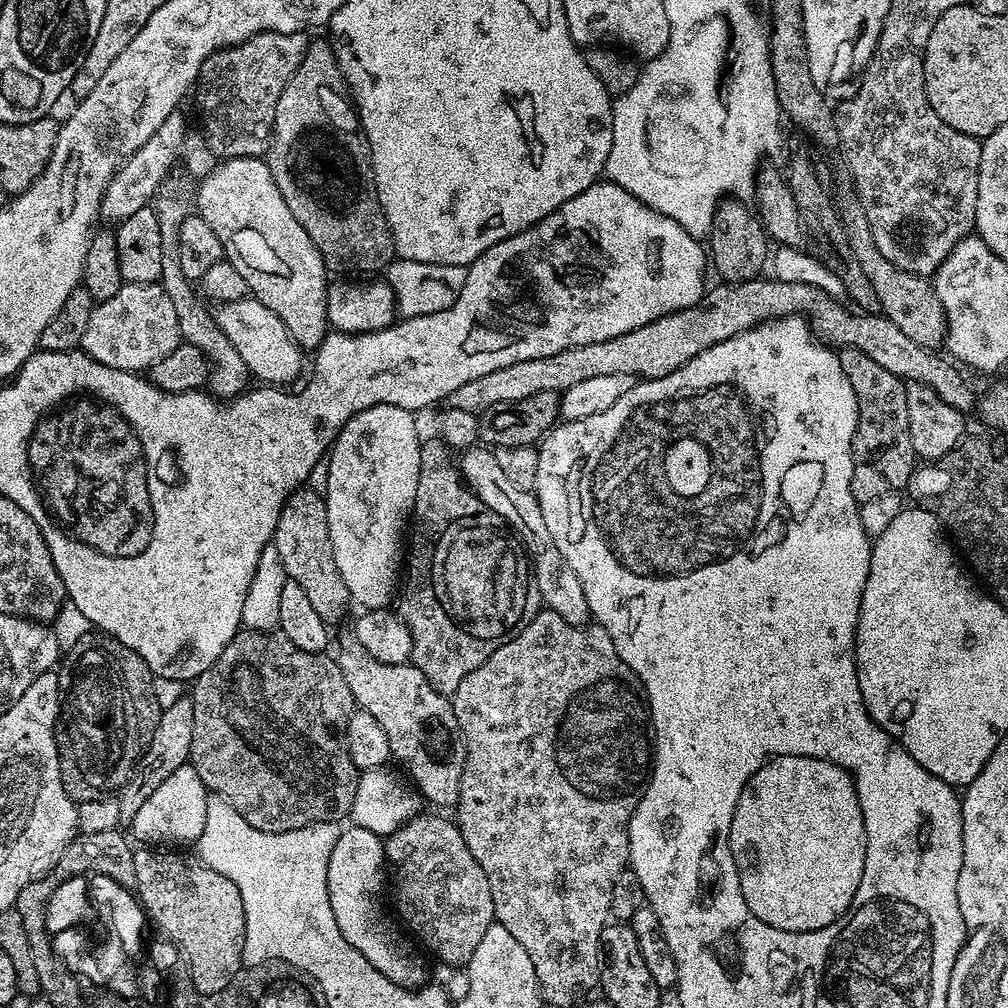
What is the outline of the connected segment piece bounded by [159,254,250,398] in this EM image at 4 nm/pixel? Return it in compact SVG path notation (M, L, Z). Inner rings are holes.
M165 254L162 258L162 274L159 283L164 285L166 294L170 294L170 302L174 302L174 310L178 310L180 319L180 335L187 343L198 346L208 356L210 365L210 388L217 397L231 398L239 396L249 387L250 373L248 364L230 342L230 338L217 325L209 305L202 299L201 293L194 289L193 281L182 274L179 255Z

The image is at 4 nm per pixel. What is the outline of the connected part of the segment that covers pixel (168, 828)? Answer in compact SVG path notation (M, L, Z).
M191 763L178 766L146 802L138 809L138 814L130 821L131 835L140 839L144 846L180 846L187 840L199 841L202 830L206 826L206 806L210 799L210 793L205 788L202 778L192 769Z

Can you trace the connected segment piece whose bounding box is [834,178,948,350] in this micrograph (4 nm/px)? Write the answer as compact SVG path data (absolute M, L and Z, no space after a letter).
M844 178L834 184L834 199L836 201L836 213L840 215L840 221L844 227L844 233L848 239L850 255L862 266L862 274L870 278L870 286L874 286L874 294L878 294L880 312L888 317L910 342L918 342L923 348L939 349L945 343L948 335L948 323L946 322L946 310L938 298L936 289L931 279L916 276L912 272L902 270L894 266L874 246L874 234L870 234L870 222L866 222L866 214L862 210L862 202L856 194L856 189L851 179Z

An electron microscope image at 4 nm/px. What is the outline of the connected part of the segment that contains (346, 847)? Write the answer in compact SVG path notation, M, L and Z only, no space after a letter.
M345 827L338 842L334 842L334 854L330 854L330 866L326 870L330 910L334 910L334 922L338 922L342 938L361 952L374 970L398 986L415 990L425 983L424 964L412 949L413 941L401 931L391 915L388 917L384 913L384 872L386 876L384 840L369 829Z

